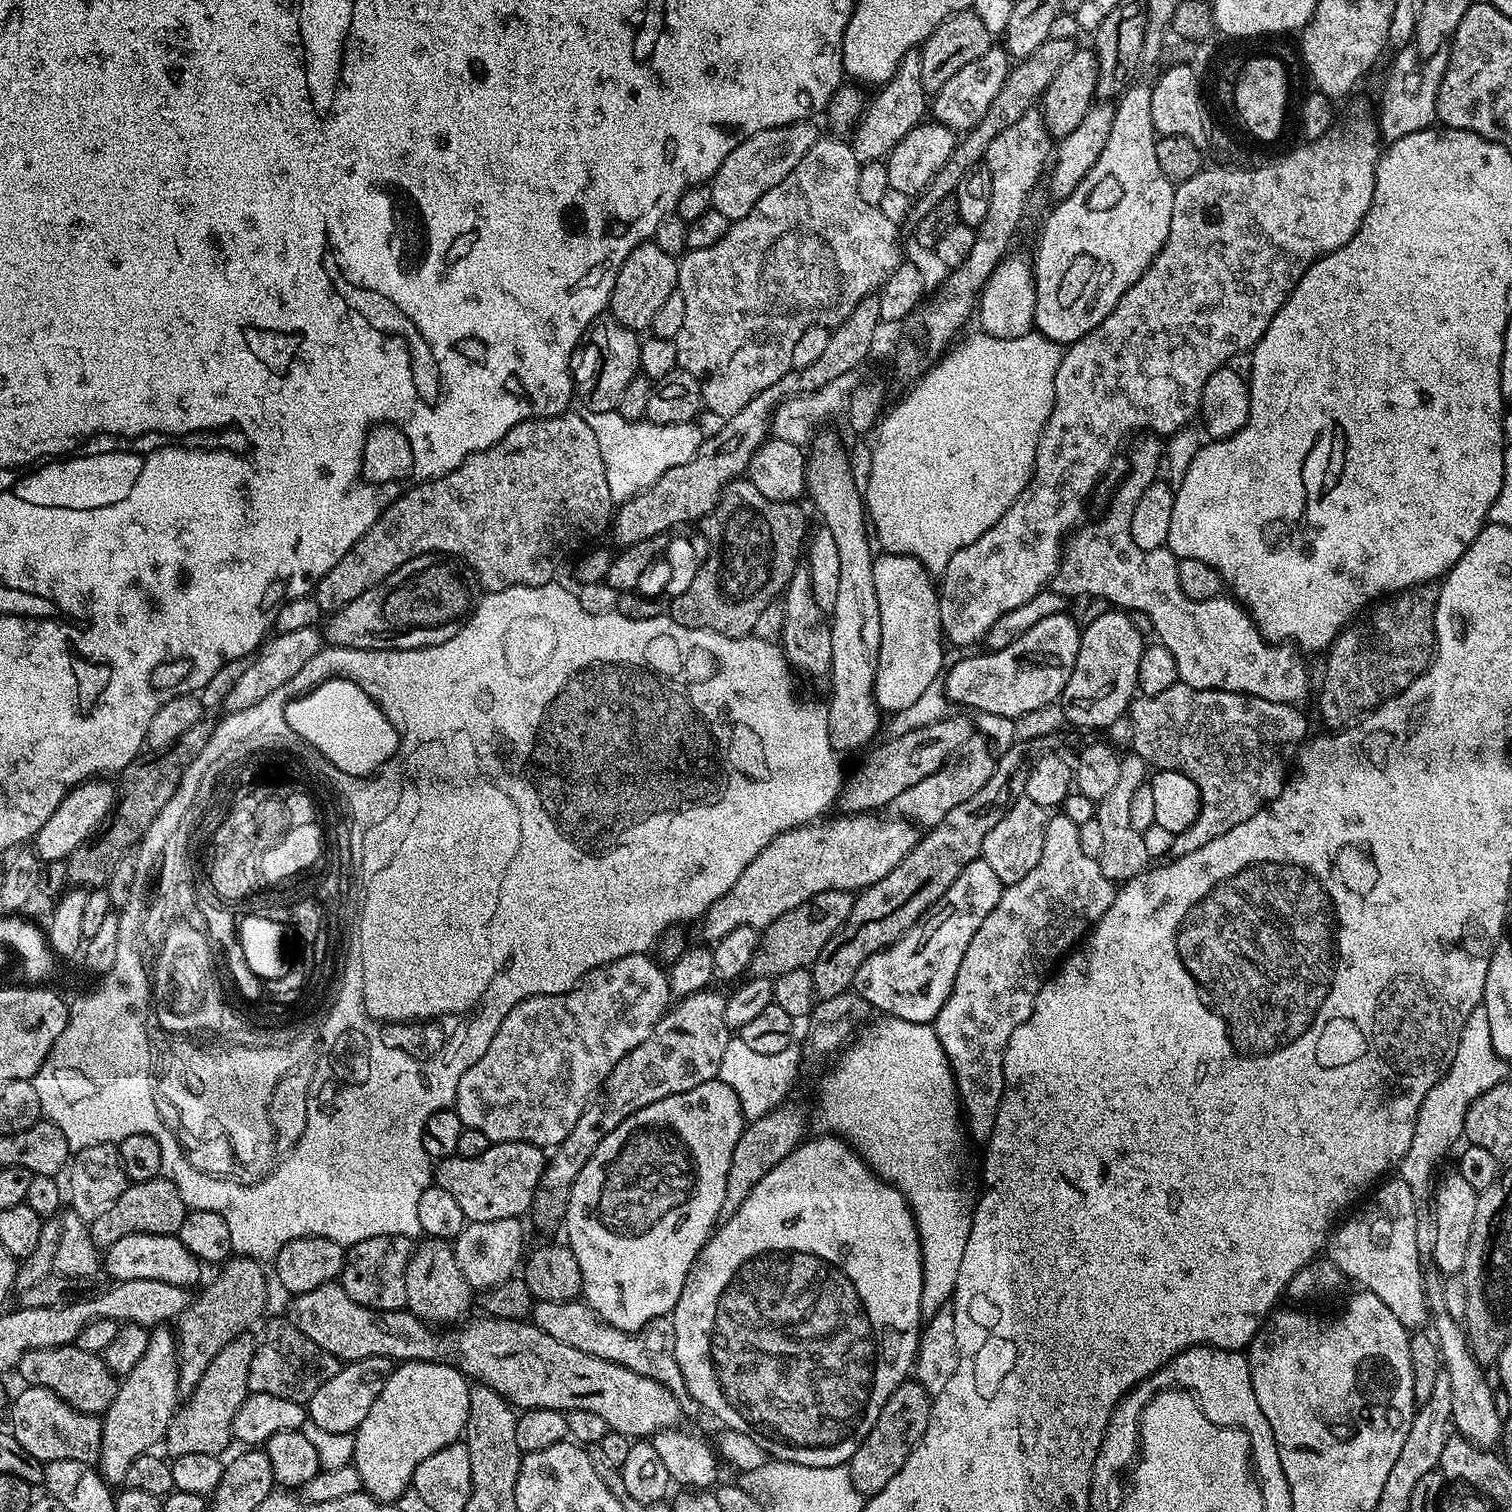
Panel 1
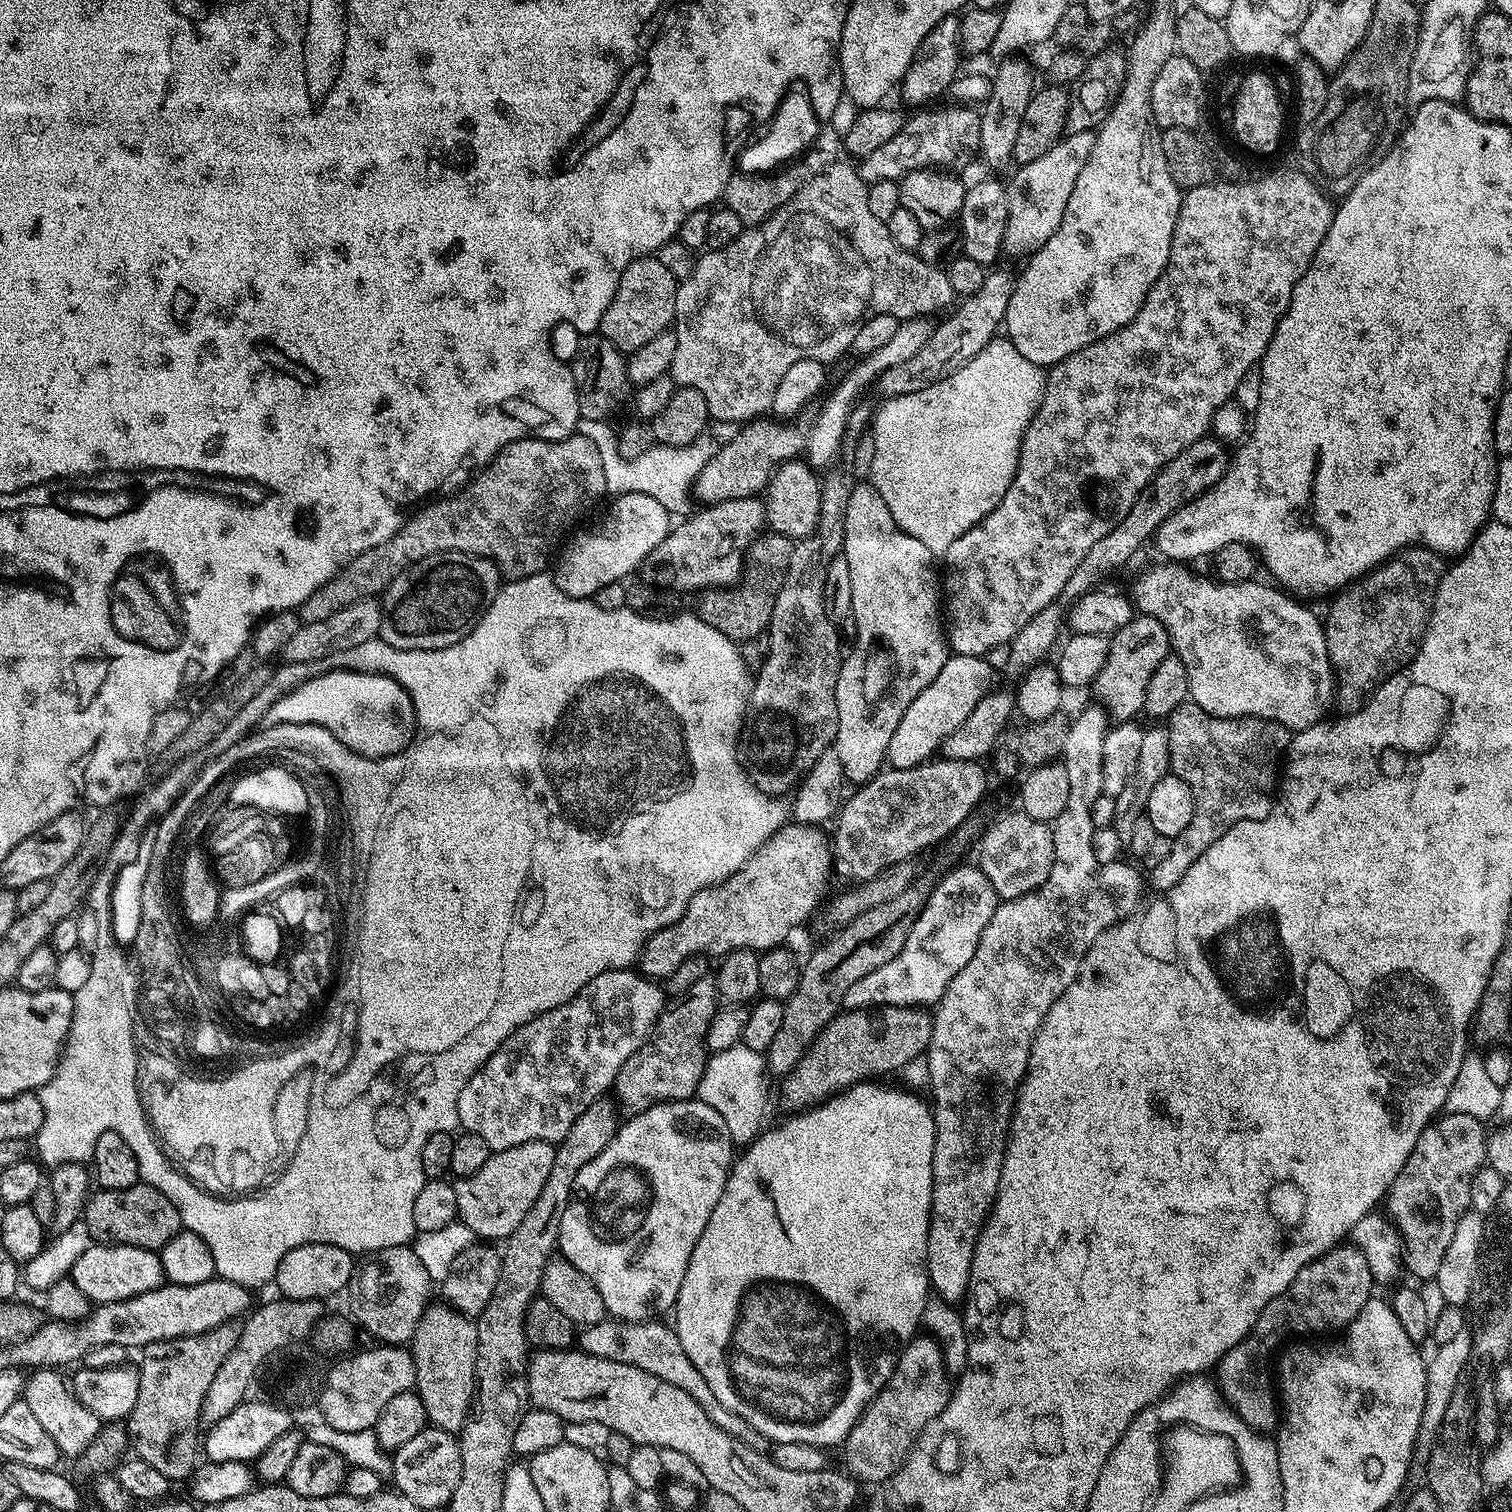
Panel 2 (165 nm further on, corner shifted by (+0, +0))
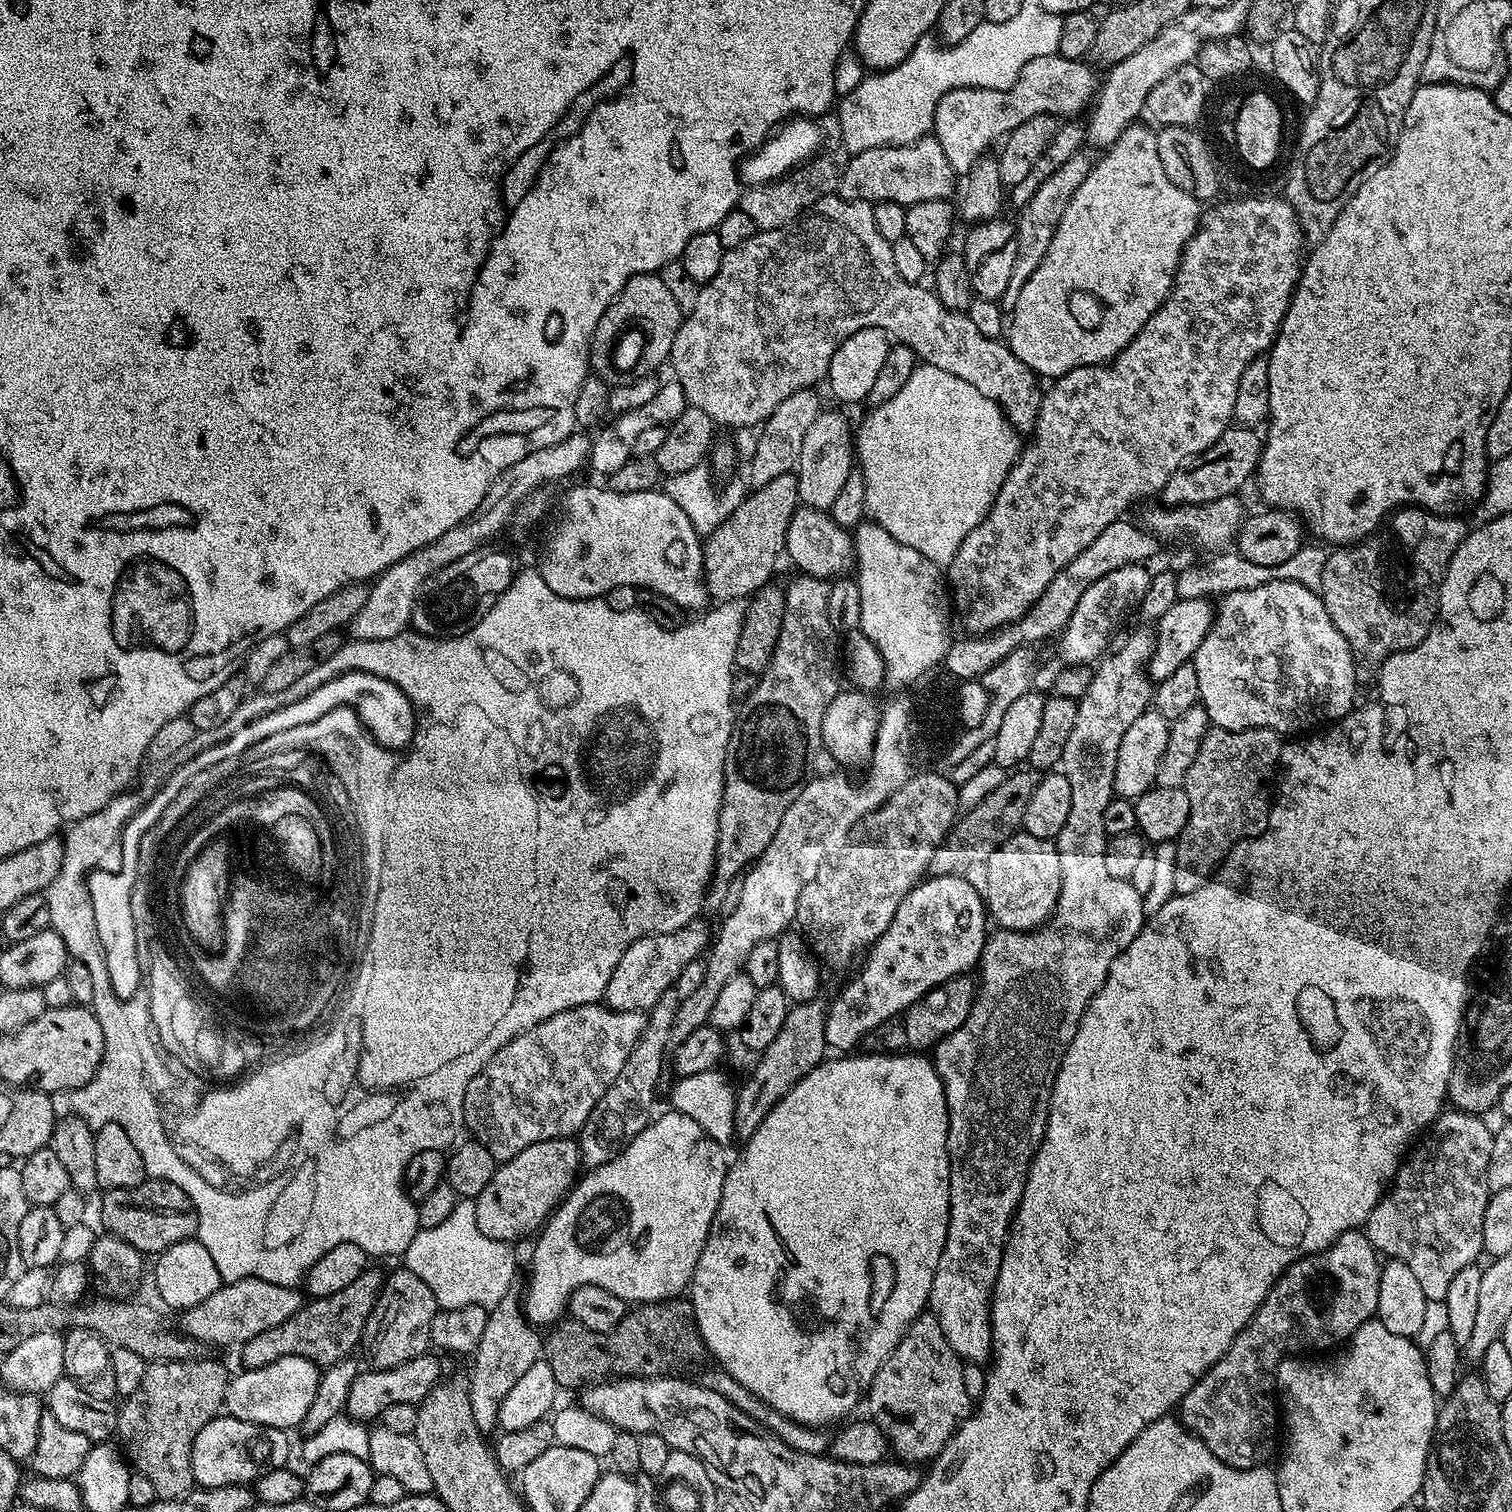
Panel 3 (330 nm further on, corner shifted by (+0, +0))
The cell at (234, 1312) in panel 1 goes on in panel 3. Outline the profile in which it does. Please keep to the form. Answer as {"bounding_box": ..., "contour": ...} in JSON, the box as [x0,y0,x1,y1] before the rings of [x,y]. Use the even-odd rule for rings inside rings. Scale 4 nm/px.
{"bounding_box":[118,1359,230,1500],"contour":[[[200,1359],[157,1360],[149,1363],[144,1370],[142,1386],[138,1386],[138,1390],[134,1390],[134,1394],[130,1394],[118,1408],[118,1436],[124,1439],[123,1451],[131,1467],[139,1475],[150,1478],[157,1497],[162,1500],[181,1500],[197,1487],[192,1469],[194,1438],[198,1438],[202,1426],[221,1415],[224,1408],[224,1391],[228,1388],[230,1372],[216,1360]]]}

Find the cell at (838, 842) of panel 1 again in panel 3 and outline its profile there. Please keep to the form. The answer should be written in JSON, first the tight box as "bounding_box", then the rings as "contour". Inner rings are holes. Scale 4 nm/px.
{"bounding_box":[602,919,710,1013],"contour":[[[703,919],[691,920],[673,932],[666,934],[650,934],[635,940],[618,958],[618,966],[614,966],[614,974],[610,974],[610,982],[606,986],[602,1000],[609,1008],[619,1012],[647,1013],[675,985],[678,974],[686,962],[703,957],[710,944],[710,932],[703,924]]]}

